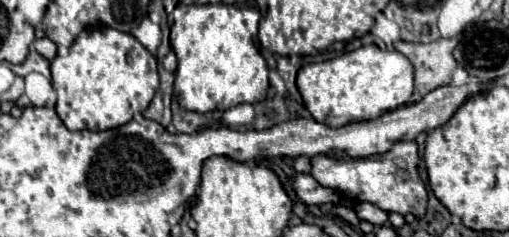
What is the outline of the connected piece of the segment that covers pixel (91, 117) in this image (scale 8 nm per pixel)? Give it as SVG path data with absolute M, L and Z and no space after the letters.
M110 27L100 31L82 31L82 35L78 35L70 49L64 55L56 55L56 59L52 61L52 85L58 93L56 113L70 131L104 131L128 123L134 113L142 113L150 105L152 97L158 91L158 83L160 79L156 71L156 57L134 35Z

